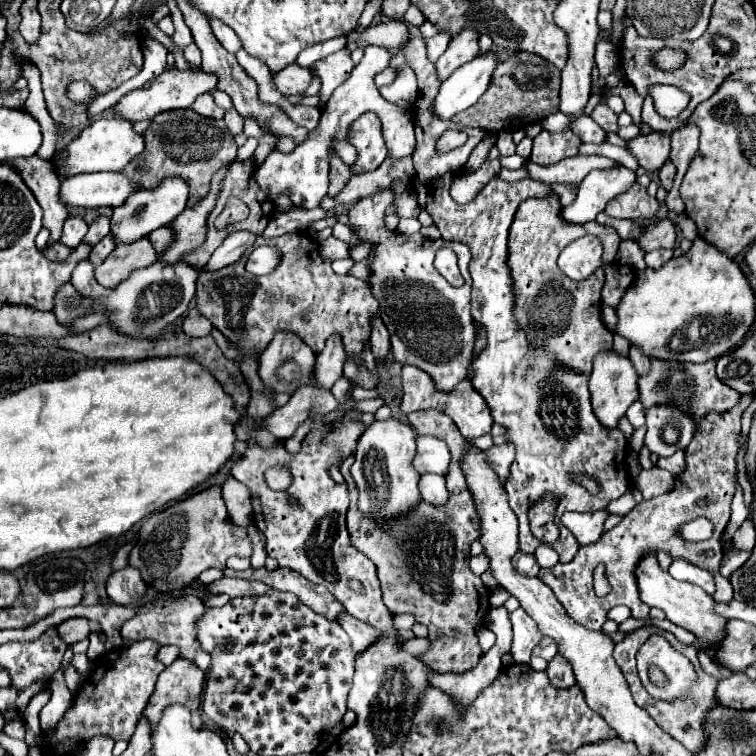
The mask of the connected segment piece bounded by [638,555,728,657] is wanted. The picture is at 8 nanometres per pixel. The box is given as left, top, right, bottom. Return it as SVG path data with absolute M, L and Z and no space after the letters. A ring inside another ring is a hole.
M646 555L638 567L638 589L640 589L640 599L646 605L662 609L666 619L670 619L672 623L692 631L698 637L698 647L704 653L708 653L710 657L716 653L720 639L724 639L724 635L726 635L728 621L724 617L716 615L716 611L714 611L716 601L708 593L704 593L702 587L696 587L690 583L680 583L680 581L672 579L670 573L660 569L656 555Z

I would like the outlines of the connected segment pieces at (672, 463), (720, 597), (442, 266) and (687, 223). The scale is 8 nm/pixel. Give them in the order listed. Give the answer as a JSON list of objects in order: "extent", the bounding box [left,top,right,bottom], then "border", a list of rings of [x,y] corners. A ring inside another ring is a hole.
[{"extent":[658,451,686,475],"border":[[[676,451],[676,455],[672,455],[672,457],[668,457],[668,459],[658,459],[658,467],[660,469],[666,469],[666,471],[670,471],[672,475],[680,475],[680,471],[684,471],[684,467],[686,467],[686,459],[684,459],[686,455],[684,455],[684,451]]]},{"extent":[712,573,732,603],"border":[[[712,573],[714,575],[714,581],[716,581],[716,593],[712,595],[718,603],[726,603],[732,599],[732,585],[728,579],[724,579],[722,575],[718,573]]]},{"extent":[434,249,464,287],"border":[[[440,249],[436,253],[434,260],[434,267],[438,269],[438,273],[452,285],[452,287],[460,287],[464,283],[460,271],[458,271],[458,265],[456,265],[456,255],[452,249]]]},{"extent":[668,211,698,241],"border":[[[668,211],[668,218],[670,218],[676,226],[681,229],[683,237],[693,241],[698,237],[698,230],[695,223],[685,214],[685,216],[678,216],[675,213]]]}]

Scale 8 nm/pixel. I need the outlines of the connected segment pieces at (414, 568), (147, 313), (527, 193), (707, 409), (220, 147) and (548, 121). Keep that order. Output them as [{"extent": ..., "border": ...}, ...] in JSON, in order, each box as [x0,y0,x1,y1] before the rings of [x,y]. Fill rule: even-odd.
[{"extent":[342,409,490,673],"border":[[[438,409],[410,413],[408,421],[418,435],[434,435],[446,441],[452,451],[452,463],[446,477],[446,487],[450,491],[448,507],[444,511],[436,511],[436,507],[420,503],[410,515],[386,525],[384,529],[378,529],[356,509],[356,485],[352,477],[346,479],[342,473],[350,493],[350,509],[346,513],[350,543],[378,567],[378,579],[382,583],[384,603],[388,609],[394,615],[412,613],[418,623],[428,627],[432,649],[420,659],[426,661],[436,673],[464,673],[482,657],[476,631],[480,625],[484,625],[486,611],[482,611],[480,597],[482,593],[490,593],[482,585],[480,577],[468,567],[470,543],[480,537],[478,515],[474,511],[466,479],[458,467],[458,459],[466,451],[468,443],[460,435],[454,421]]]},{"extent":[70,259,198,337],"border":[[[88,259],[78,261],[70,283],[78,289],[80,295],[100,299],[106,309],[112,311],[110,323],[116,331],[132,335],[132,337],[152,337],[160,335],[160,331],[166,329],[170,321],[176,321],[180,315],[184,315],[190,307],[190,301],[194,297],[198,273],[188,267],[186,263],[162,263],[150,265],[146,269],[134,271],[126,281],[122,281],[116,289],[104,289],[94,279],[94,267]]]},{"extent":[402,41,630,563],"border":[[[409,41],[402,49],[408,65],[418,77],[418,99],[410,109],[416,129],[416,201],[418,207],[428,211],[434,219],[434,225],[446,241],[462,241],[472,249],[470,273],[472,273],[472,317],[476,325],[486,331],[486,347],[472,361],[472,385],[486,399],[492,417],[496,423],[502,423],[508,429],[508,441],[516,445],[516,461],[510,467],[510,477],[504,483],[504,489],[510,495],[510,507],[520,521],[520,551],[532,555],[536,539],[528,529],[528,509],[536,497],[544,493],[558,493],[560,497],[556,523],[560,527],[560,537],[550,547],[560,555],[560,561],[568,563],[574,559],[580,545],[574,535],[562,525],[560,517],[566,511],[592,511],[604,509],[612,499],[622,497],[630,489],[630,477],[626,471],[626,451],[628,441],[618,429],[604,427],[590,405],[588,391],[588,373],[566,367],[554,359],[552,353],[534,347],[528,343],[524,329],[514,317],[514,285],[508,267],[508,229],[514,219],[514,213],[520,201],[528,197],[544,197],[550,193],[550,185],[540,181],[522,179],[508,183],[500,177],[492,177],[480,193],[466,205],[456,203],[450,197],[452,179],[458,171],[464,169],[472,141],[476,135],[486,135],[484,129],[468,129],[468,141],[438,157],[434,151],[436,139],[448,129],[460,129],[452,121],[442,121],[432,111],[432,103],[440,89],[440,79],[436,75],[434,63],[428,59],[424,41]],[[582,471],[594,475],[600,485],[600,497],[590,497],[586,489],[572,483],[568,473]]]},{"extent":[638,359,740,429],"border":[[[652,359],[650,371],[640,375],[638,379],[638,391],[640,391],[640,403],[644,409],[658,407],[658,405],[672,405],[678,407],[680,411],[688,413],[696,429],[700,427],[700,421],[708,413],[728,413],[740,403],[740,393],[732,391],[732,387],[724,385],[716,377],[716,361],[706,361],[706,363],[680,363],[680,361],[662,361],[662,359]]]},{"extent":[122,109,238,207],"border":[[[192,109],[166,111],[164,115],[156,115],[152,125],[144,131],[144,139],[146,151],[142,159],[132,159],[132,163],[122,173],[146,189],[156,189],[166,177],[182,177],[190,189],[186,207],[194,207],[208,195],[214,173],[220,167],[232,163],[238,151],[238,145],[234,143],[228,127],[224,127],[224,121],[204,119]]]},{"extent":[542,111,570,131],"border":[[[558,111],[558,113],[550,115],[550,117],[546,117],[544,123],[542,123],[542,127],[548,129],[548,131],[564,131],[564,129],[570,129],[570,117],[564,117]]]}]

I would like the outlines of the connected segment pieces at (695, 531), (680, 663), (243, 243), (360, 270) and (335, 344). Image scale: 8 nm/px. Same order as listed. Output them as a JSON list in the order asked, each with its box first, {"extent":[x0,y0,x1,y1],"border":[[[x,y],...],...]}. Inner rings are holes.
[{"extent":[680,517,712,541],"border":[[[698,517],[698,519],[690,521],[688,525],[680,527],[680,531],[686,541],[704,541],[712,535],[712,523],[704,517]]]},{"extent":[636,635,697,701],"border":[[[652,635],[639,649],[636,655],[637,671],[644,689],[664,701],[674,701],[686,693],[697,680],[692,663],[682,654],[675,651],[668,641],[660,635]],[[658,665],[670,679],[668,691],[656,689],[648,679],[648,667]]]},{"extent":[206,231,256,269],"border":[[[232,231],[228,233],[228,237],[222,241],[220,249],[216,249],[216,253],[210,257],[210,263],[206,265],[206,269],[220,269],[226,267],[230,263],[236,263],[244,251],[248,251],[256,241],[256,235],[249,231]]]},{"extent":[348,257,372,281],"border":[[[366,257],[366,259],[362,259],[362,261],[358,261],[358,263],[354,263],[354,267],[348,271],[352,277],[356,277],[356,279],[362,279],[362,281],[370,281],[370,275],[372,275],[372,259],[370,257]]]},{"extent":[316,335,346,389],"border":[[[340,335],[328,337],[324,351],[318,353],[316,357],[316,373],[320,375],[320,383],[324,383],[324,387],[330,389],[334,381],[342,377],[344,359],[346,359],[346,351]]]}]

